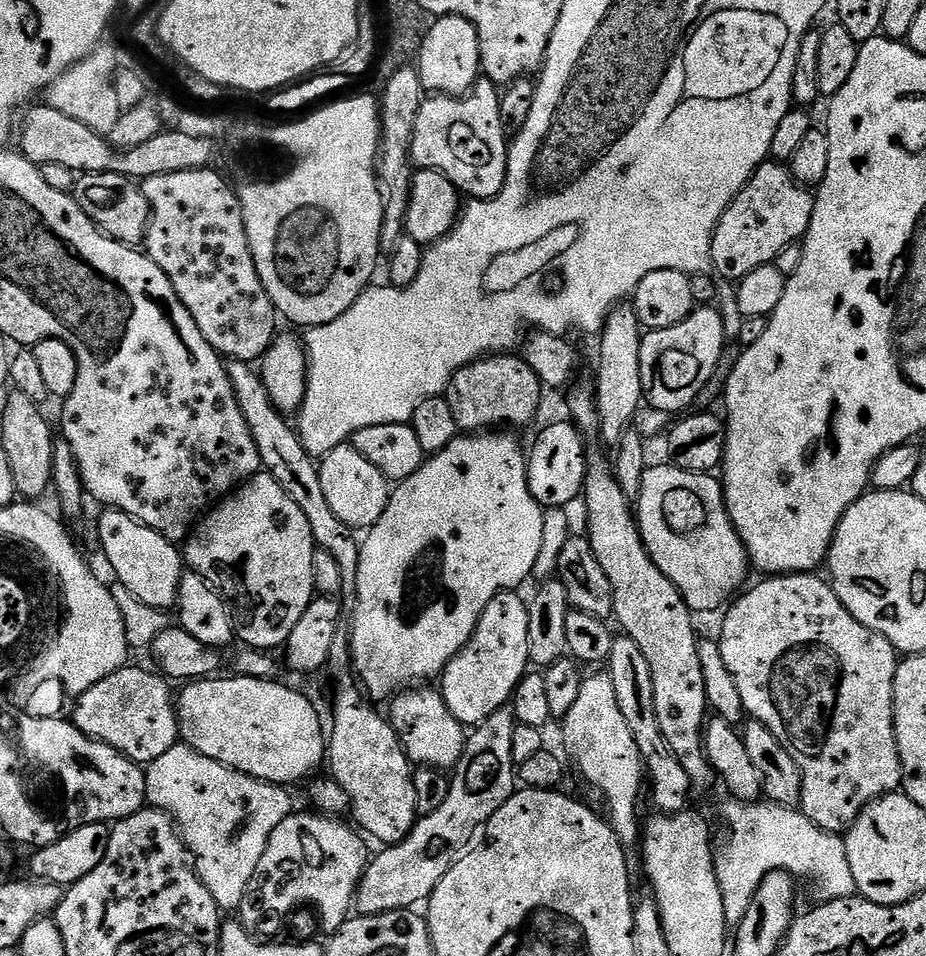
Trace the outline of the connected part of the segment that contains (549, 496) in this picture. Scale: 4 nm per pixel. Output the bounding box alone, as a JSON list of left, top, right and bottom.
[526,420,588,510]

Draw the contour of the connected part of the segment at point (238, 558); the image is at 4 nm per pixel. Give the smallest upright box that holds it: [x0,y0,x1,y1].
[182,474,317,650]

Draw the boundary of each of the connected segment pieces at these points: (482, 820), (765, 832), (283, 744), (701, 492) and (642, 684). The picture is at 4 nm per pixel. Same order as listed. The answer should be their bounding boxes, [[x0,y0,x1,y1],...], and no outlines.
[[354,707,518,916],[713,800,857,926],[175,674,326,786],[634,462,750,613],[606,634,693,814]]

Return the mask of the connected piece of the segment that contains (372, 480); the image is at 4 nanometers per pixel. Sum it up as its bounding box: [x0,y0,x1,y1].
[318,443,390,530]

